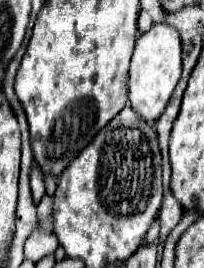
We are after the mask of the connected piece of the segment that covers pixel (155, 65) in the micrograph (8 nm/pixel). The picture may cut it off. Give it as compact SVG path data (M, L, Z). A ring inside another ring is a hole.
M154 23L138 37L132 65L130 65L130 105L142 119L158 119L180 79L182 73L182 41L170 23Z

